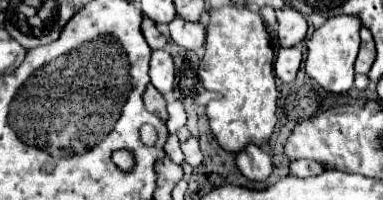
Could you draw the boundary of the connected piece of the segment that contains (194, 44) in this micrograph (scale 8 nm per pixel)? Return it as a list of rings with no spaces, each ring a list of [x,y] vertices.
[[[175,17],[169,23],[169,33],[171,33],[171,39],[179,47],[189,49],[189,51],[197,51],[205,43],[205,25],[203,23],[189,23],[189,21]]]

